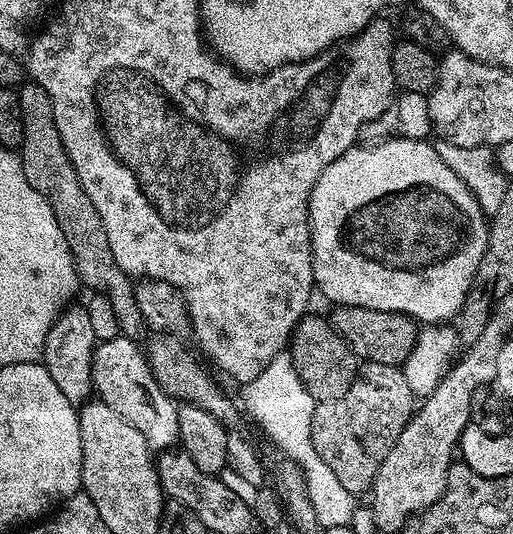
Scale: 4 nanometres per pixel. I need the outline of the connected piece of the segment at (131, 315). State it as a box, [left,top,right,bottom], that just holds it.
[17,80,148,339]

